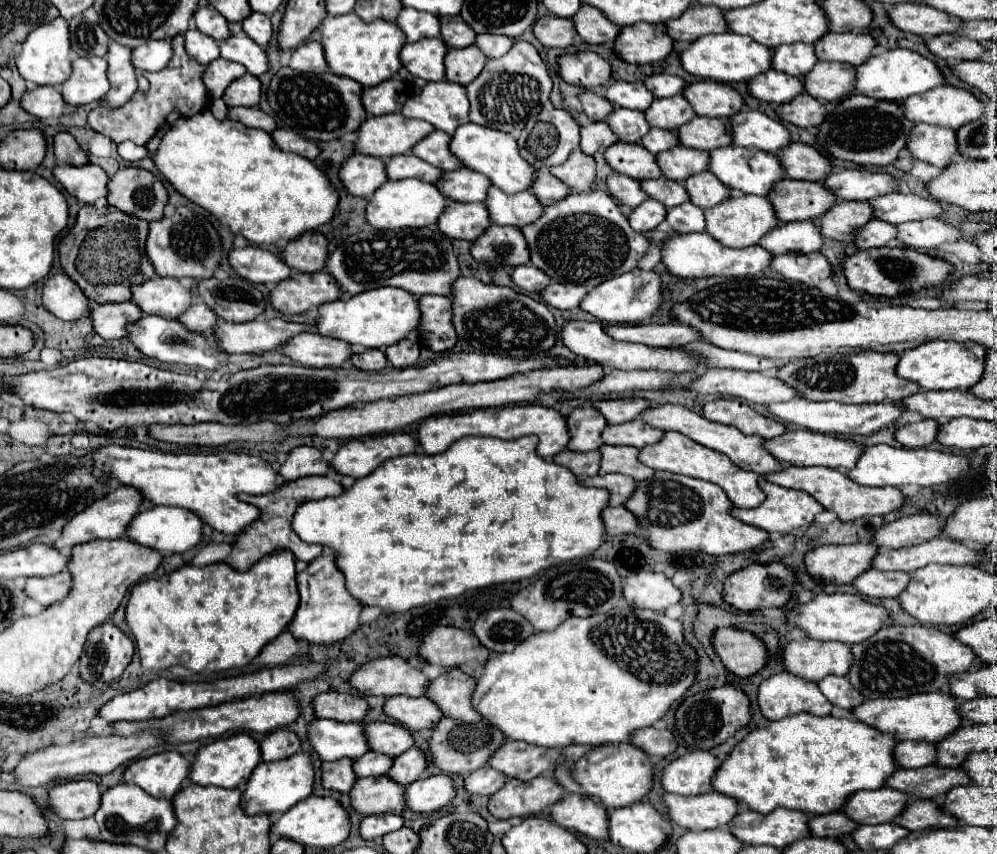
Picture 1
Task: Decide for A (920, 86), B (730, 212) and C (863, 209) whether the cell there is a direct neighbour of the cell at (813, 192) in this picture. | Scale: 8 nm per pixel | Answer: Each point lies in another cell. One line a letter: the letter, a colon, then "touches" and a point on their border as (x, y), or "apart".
A: apart
B: touches (774, 209)
C: touches (828, 211)

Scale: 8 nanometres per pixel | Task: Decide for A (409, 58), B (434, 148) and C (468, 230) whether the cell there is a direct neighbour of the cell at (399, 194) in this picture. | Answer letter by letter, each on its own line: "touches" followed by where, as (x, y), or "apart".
A: apart
B: apart
C: touches (442, 213)

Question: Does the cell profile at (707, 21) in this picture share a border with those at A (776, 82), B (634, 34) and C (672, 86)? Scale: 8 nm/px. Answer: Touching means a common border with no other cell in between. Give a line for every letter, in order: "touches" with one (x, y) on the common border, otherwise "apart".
A: apart
B: touches (668, 32)
C: apart

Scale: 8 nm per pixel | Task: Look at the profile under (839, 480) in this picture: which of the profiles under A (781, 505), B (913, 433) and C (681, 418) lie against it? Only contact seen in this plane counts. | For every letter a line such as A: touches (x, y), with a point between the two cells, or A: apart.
A: touches (795, 489)
B: apart
C: touches (773, 470)

